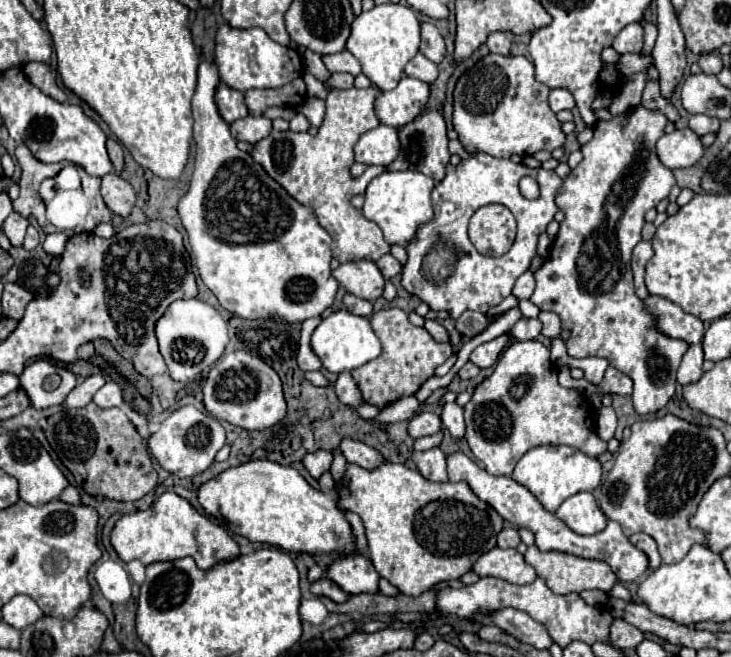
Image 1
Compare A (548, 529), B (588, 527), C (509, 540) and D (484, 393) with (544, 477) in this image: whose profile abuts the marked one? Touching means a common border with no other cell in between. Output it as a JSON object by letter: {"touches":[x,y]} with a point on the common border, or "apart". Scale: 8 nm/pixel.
{"A":{"touches":[533,495]},"B":{"touches":[569,497]},"C":"apart","D":{"touches":[552,444]}}

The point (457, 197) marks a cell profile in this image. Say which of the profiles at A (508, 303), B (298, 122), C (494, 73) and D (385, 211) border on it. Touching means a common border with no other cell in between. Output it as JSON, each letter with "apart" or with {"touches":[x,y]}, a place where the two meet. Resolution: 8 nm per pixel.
{"A":{"touches":[499,303]},"B":"apart","C":{"touches":[492,155]},"D":{"touches":[429,220]}}

